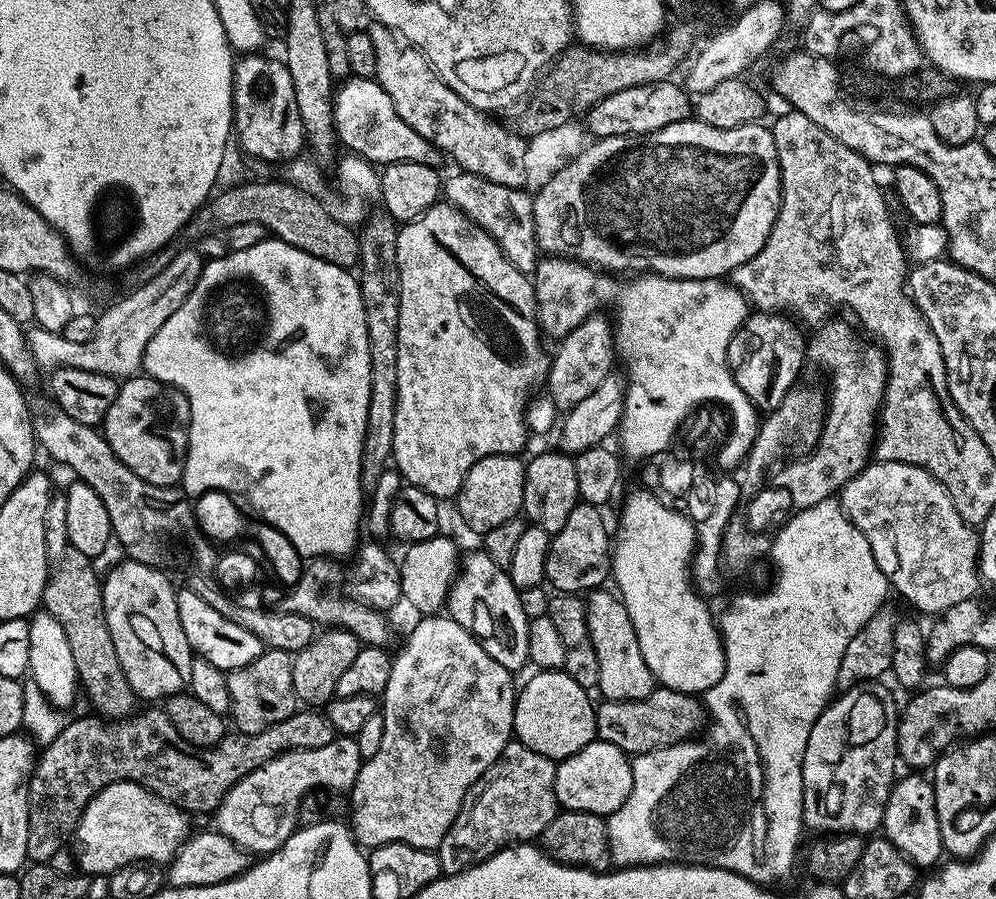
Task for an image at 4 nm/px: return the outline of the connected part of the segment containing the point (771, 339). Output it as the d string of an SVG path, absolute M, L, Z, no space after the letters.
M757 311L749 315L746 332L747 328L752 335L752 349L740 365L735 365L734 375L746 398L750 398L750 402L761 413L767 414L779 406L788 391L797 387L799 380L796 379L799 378L804 366L806 367L806 336L799 332L801 329L787 315L775 312Z

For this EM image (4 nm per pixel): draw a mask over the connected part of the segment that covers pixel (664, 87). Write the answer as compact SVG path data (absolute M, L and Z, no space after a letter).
M675 79L659 80L656 84L630 86L630 90L618 90L605 100L599 100L593 108L588 109L586 121L593 137L601 136L637 136L662 126L670 126L679 120L689 119L694 112L694 100L687 87L675 84Z

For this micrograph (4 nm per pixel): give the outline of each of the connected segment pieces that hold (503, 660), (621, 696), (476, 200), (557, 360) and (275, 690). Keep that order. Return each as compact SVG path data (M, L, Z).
M476 550L468 557L463 557L462 567L448 592L446 612L454 622L458 622L458 626L462 626L480 643L482 650L486 650L494 662L506 666L508 672L519 673L519 668L529 663L529 618L522 610L520 589L514 586L507 571L483 550Z
M593 590L587 593L586 596L586 626L590 630L590 642L594 642L594 654L598 654L598 692L605 700L641 700L646 698L652 692L652 689L657 687L656 679L652 676L650 666L646 666L646 658L642 658L642 646L638 646L638 634L634 634L634 622L630 622L630 614L626 610L624 601L620 599L619 595L613 594L611 591Z
M453 171L453 176L443 181L442 196L459 212L465 212L483 232L489 232L494 242L502 250L504 257L514 267L525 274L536 271L538 249L534 230L534 210L532 196L524 188L502 186L469 172Z
M604 314L587 316L581 324L574 326L557 344L556 356L551 357L548 366L546 385L547 395L557 409L567 410L578 406L582 398L590 398L598 386L608 376L613 375L612 356L614 360L614 324Z
M265 648L250 662L241 668L231 669L227 673L228 686L230 688L230 720L232 719L235 731L246 734L258 734L286 718L290 718L298 711L298 701L294 690L294 666L292 665L293 653L277 648Z

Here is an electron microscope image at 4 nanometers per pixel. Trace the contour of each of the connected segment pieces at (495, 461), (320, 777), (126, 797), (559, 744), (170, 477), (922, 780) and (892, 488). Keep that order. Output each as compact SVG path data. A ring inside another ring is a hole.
M490 455L480 459L464 475L454 505L463 524L477 536L483 536L523 511L525 496L525 463L517 455Z
M337 735L336 739L326 742L326 746L299 748L296 752L283 752L282 755L265 762L261 768L256 768L250 774L246 774L220 799L214 809L215 831L230 838L239 848L246 849L249 854L277 852L286 842L286 838L290 838L298 827L301 800L305 799L313 790L351 789L360 780L361 763L362 757L358 750L358 742L350 736Z
M116 780L108 784L86 806L76 823L74 844L76 840L76 864L83 875L91 878L96 875L109 877L114 870L127 864L143 860L157 866L167 865L174 858L174 854L184 845L193 831L189 813L177 804L172 804L160 796L154 795L149 788L143 788L135 780Z
M539 669L517 691L513 737L517 743L550 758L565 760L597 739L597 714L591 693L563 669Z
M133 374L127 377L127 379L125 379L123 383L117 387L114 402L110 402L110 410L106 410L106 414L104 415L104 423L102 425L102 433L114 454L116 454L117 457L130 468L130 470L134 471L135 474L138 474L138 477L142 478L144 482L153 483L154 486L158 487L174 488L177 487L177 485L179 485L184 478L184 463L186 462L186 454L188 453L188 434L179 423L171 422L172 424L167 424L166 421L160 420L159 414L156 413L155 406L152 405L152 396L158 395L160 391L162 391L162 385L160 381L154 379L153 376L147 374Z
M921 773L907 774L906 777L904 775L899 777L892 786L886 810L883 812L881 829L885 839L891 841L917 867L923 868L930 865L933 867L941 861L944 854L933 786L931 781Z
M893 460L869 463L854 478L850 478L838 493L838 503L848 519L870 542L878 570L886 574L889 585L896 588L920 612L943 614L950 606L977 595L980 538L977 529L966 523L954 508L948 491L925 468Z

